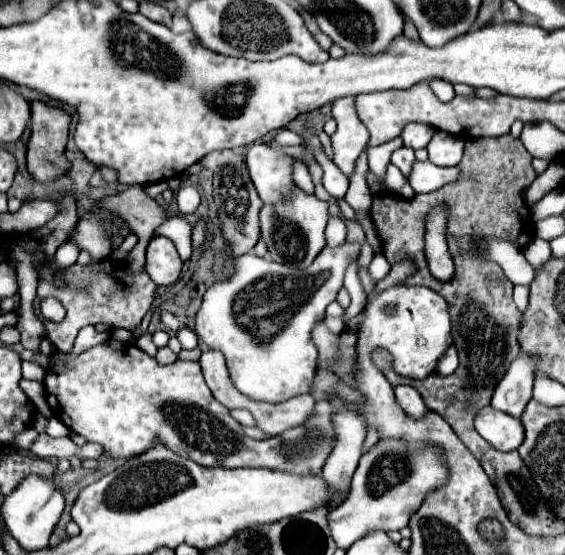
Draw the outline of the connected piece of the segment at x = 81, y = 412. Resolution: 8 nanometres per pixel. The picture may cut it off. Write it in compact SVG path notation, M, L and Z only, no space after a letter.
M108 340L94 346L74 358L60 360L48 368L46 376L46 400L52 414L60 418L72 432L84 436L88 442L96 442L104 448L104 454L112 460L128 460L146 452L154 444L164 444L180 456L188 456L202 466L222 468L274 468L294 474L316 474L322 470L326 456L332 450L332 406L326 400L316 404L314 416L298 428L286 430L280 436L268 440L252 440L242 432L242 426L230 416L230 410L216 402L208 390L198 362L176 360L174 364L158 364L152 356L138 350L134 344L120 344Z

